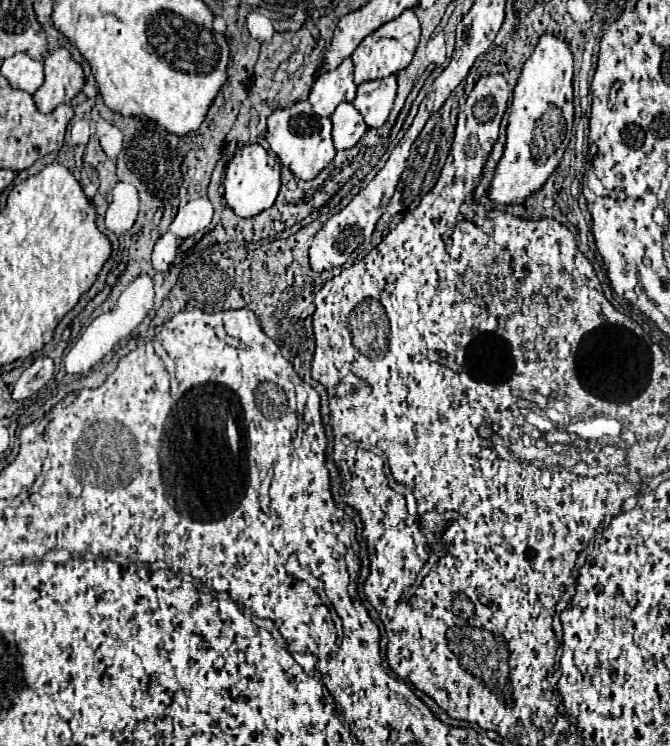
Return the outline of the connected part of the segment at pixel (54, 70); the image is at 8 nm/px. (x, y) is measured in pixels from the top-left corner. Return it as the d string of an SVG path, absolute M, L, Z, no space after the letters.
M57 47L45 63L45 83L33 93L41 113L51 113L57 105L69 103L83 87L83 67L71 57L65 47Z

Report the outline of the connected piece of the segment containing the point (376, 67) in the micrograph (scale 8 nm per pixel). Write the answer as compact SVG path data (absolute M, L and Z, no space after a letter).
M411 9L403 11L401 17L381 25L375 33L367 35L351 55L351 59L355 63L355 83L361 85L365 81L383 79L383 77L397 75L399 71L407 69L411 65L411 59L415 55L419 39L421 39L421 25Z

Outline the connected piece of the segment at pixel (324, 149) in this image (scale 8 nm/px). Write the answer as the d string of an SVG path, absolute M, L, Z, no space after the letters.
M297 101L287 109L277 109L267 119L267 141L271 149L281 159L281 165L291 169L299 179L315 179L321 169L325 169L333 157L335 147L331 139L331 121L313 113L309 101Z

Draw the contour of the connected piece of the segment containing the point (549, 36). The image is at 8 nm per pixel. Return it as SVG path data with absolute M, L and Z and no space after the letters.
M543 33L539 37L539 43L533 51L533 55L525 61L523 73L517 81L517 87L513 91L513 105L509 113L509 125L507 125L507 143L505 153L501 161L497 163L497 171L491 183L489 199L501 203L501 205L513 205L525 201L531 193L535 193L539 187L545 185L549 175L557 169L569 137L573 133L573 51L569 49L569 41L563 37L557 37L553 33Z

